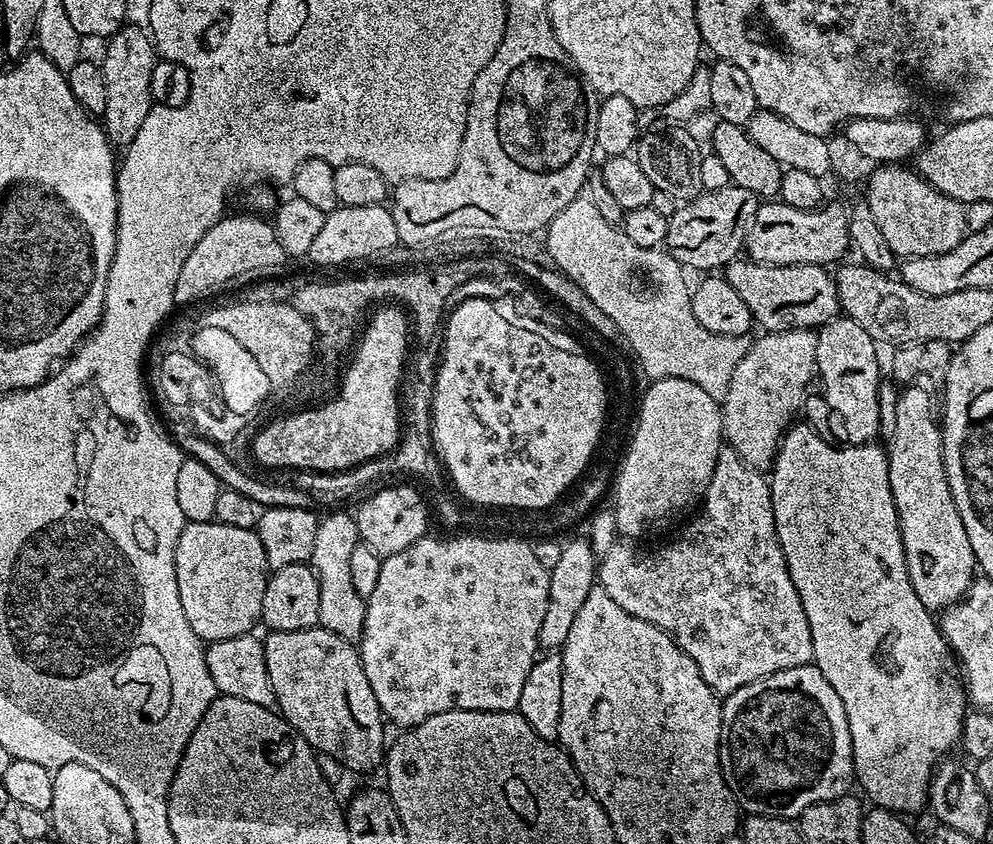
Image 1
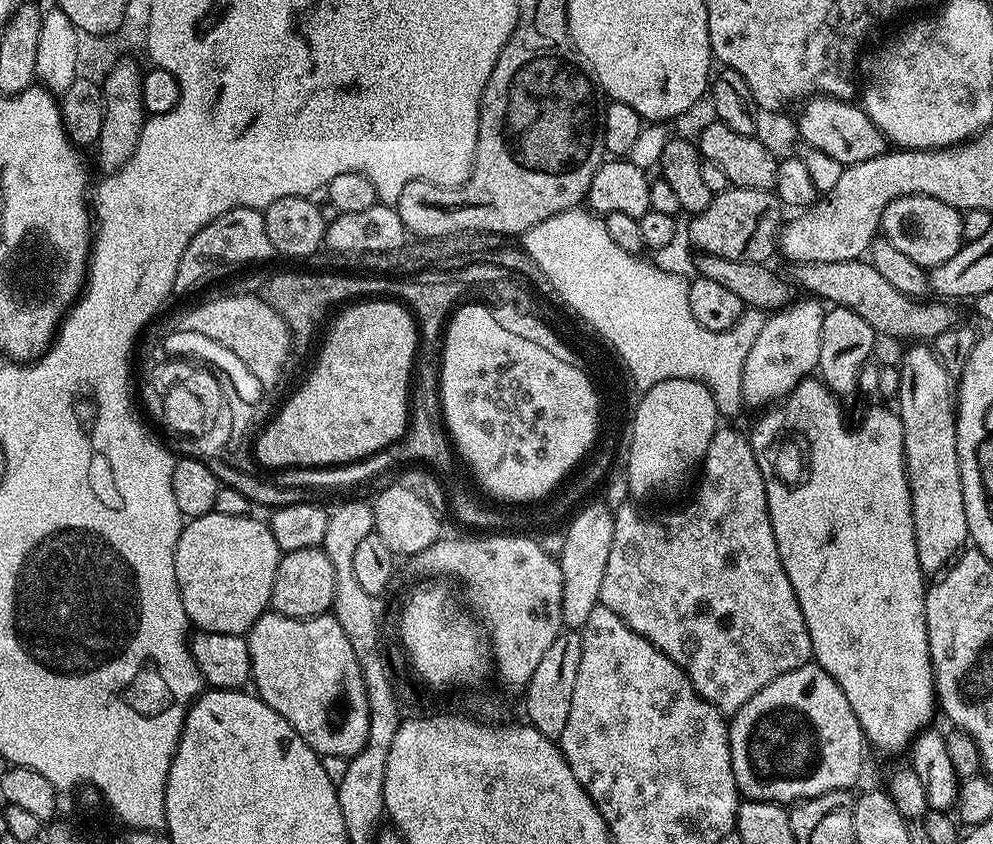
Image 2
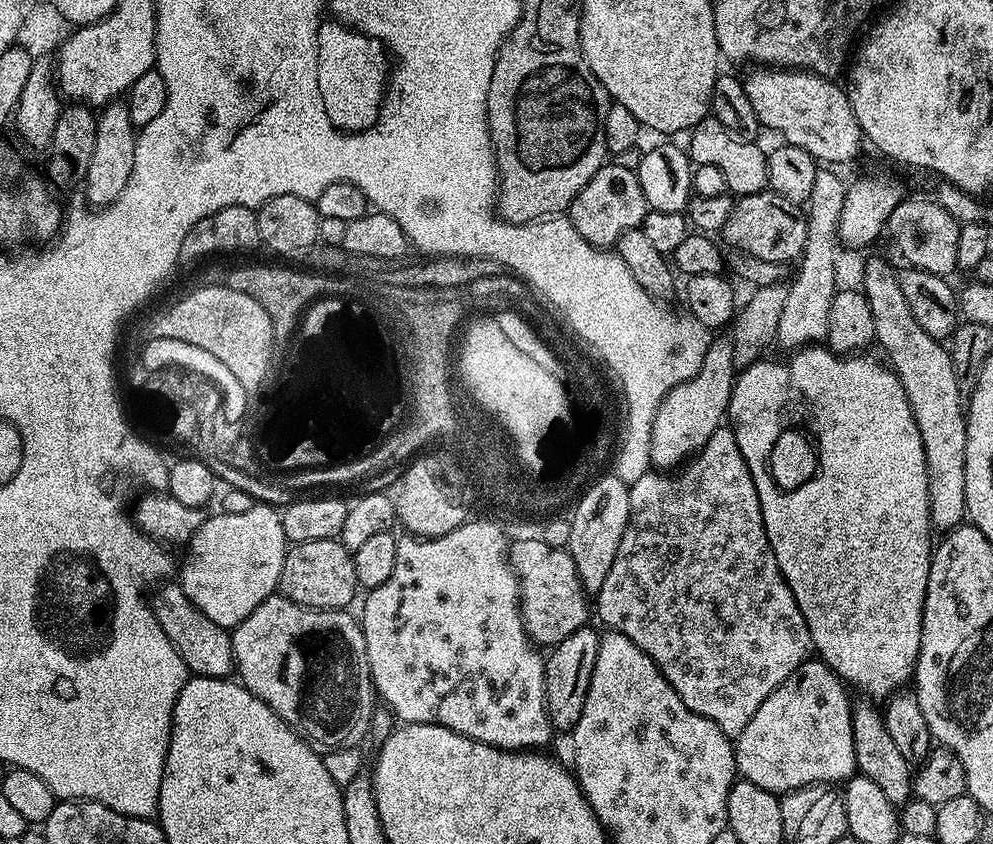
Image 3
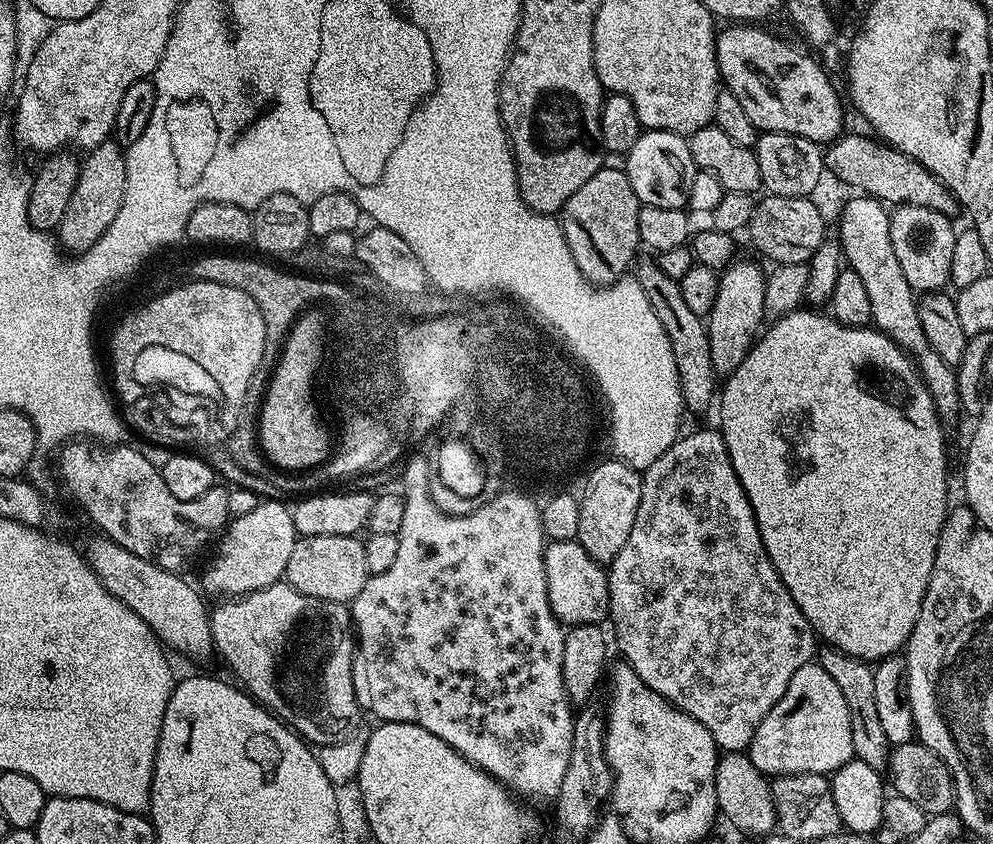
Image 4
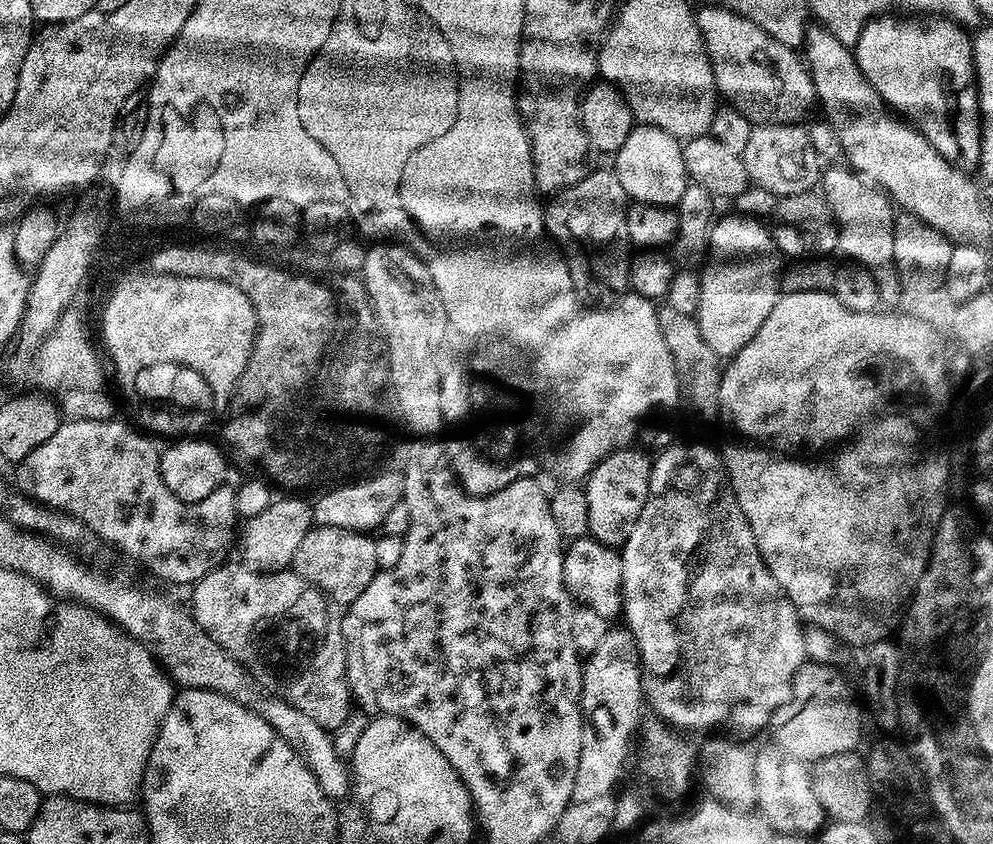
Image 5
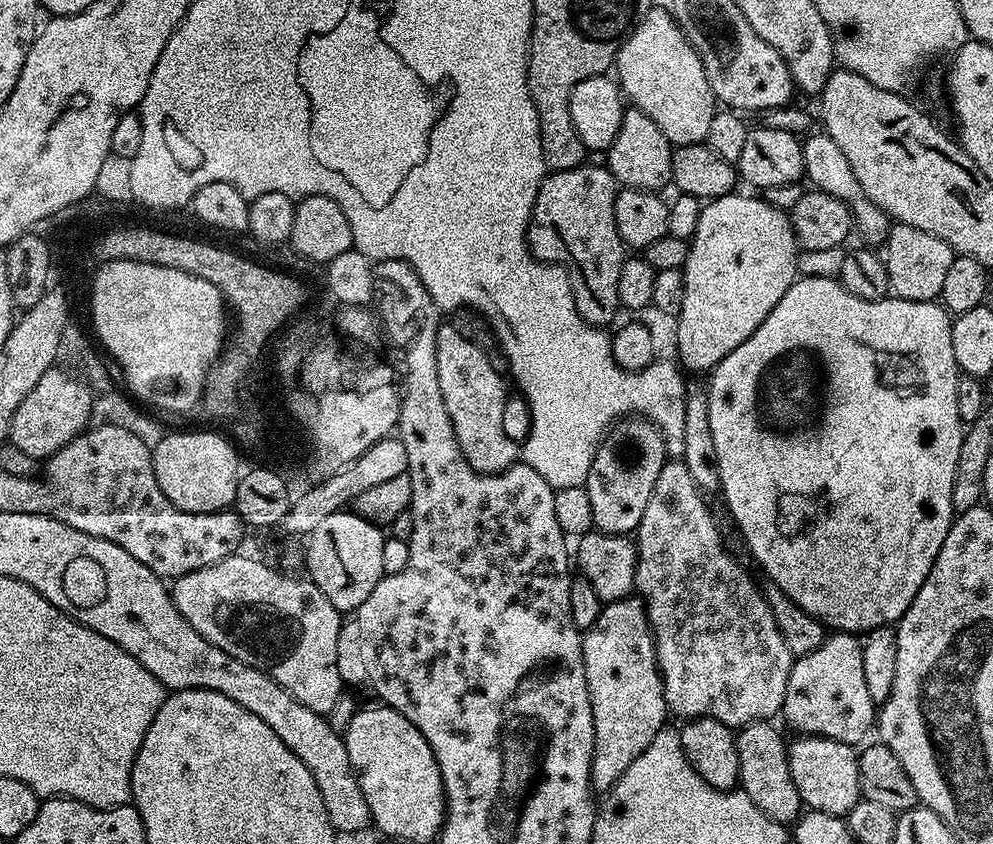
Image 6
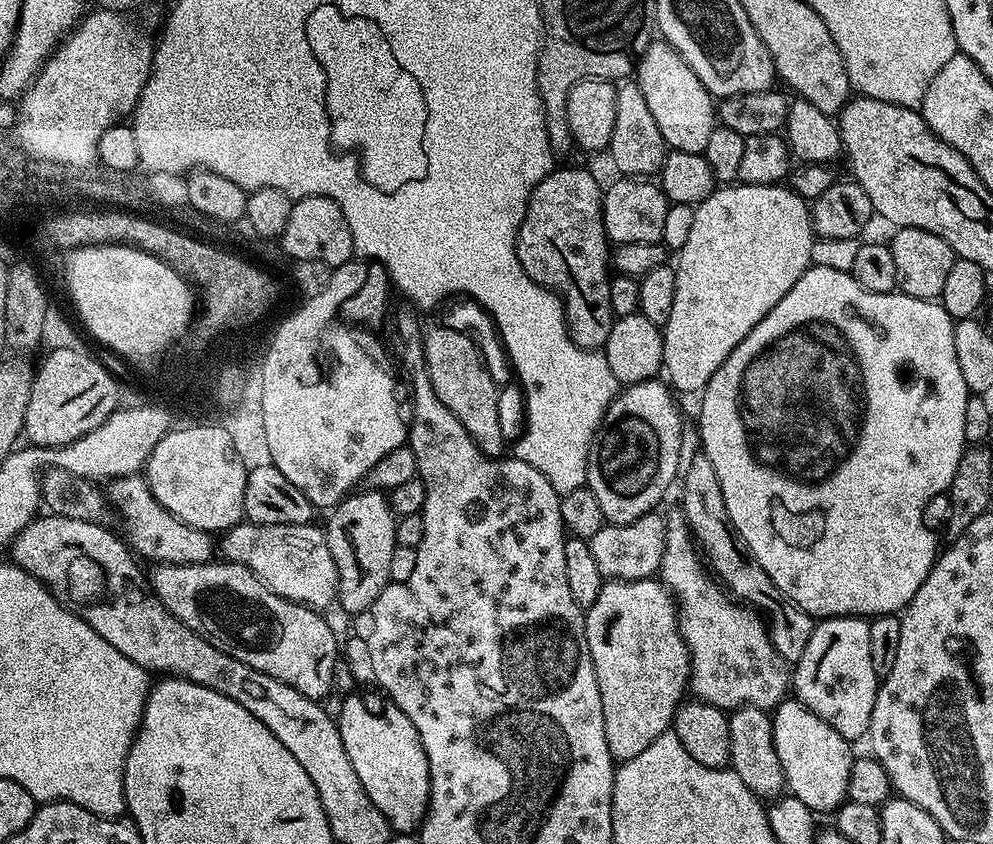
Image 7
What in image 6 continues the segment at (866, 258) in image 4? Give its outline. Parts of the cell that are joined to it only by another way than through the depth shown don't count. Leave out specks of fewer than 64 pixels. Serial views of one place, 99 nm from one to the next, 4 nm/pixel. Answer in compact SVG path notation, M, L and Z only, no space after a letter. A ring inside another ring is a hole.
M820 130L809 135L803 141L803 145L804 170L807 179L812 179L816 183L813 185L819 191L843 200L847 204L849 210L852 211L852 223L855 231L857 233L860 231L860 236L864 239L861 241L872 246L883 245L888 239L890 217L864 193L858 178L854 178L854 170L850 170L850 162L846 162L846 154L842 154L842 149L838 146L838 142L834 142L834 138L830 138L827 132Z

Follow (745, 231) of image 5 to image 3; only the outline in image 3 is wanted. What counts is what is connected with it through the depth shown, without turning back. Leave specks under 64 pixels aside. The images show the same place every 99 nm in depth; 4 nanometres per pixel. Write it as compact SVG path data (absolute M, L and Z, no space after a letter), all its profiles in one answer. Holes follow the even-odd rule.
M728 338L713 339L709 343L708 352L704 356L698 374L685 380L674 390L676 408L680 412L661 410L656 413L652 423L650 458L657 469L672 470L683 465L689 457L699 452L710 436L722 426L730 402L732 381L737 375L738 365L733 341Z

